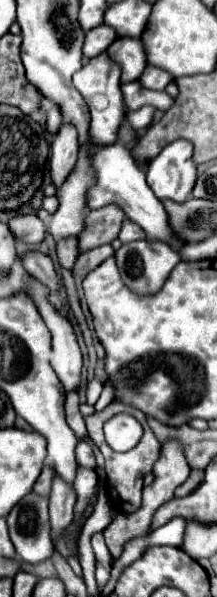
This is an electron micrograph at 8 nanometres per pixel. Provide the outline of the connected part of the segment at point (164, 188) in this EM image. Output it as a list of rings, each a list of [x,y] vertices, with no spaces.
[[[176,140],[168,144],[146,170],[148,186],[158,200],[186,202],[196,182],[196,164],[192,162],[192,144]]]

